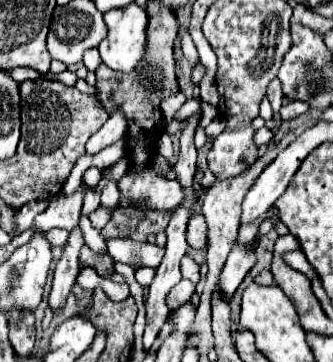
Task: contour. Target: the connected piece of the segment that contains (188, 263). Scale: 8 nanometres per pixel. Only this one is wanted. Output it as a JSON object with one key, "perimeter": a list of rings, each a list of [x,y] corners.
{"perimeter":[[[187,254],[181,258],[180,271],[181,274],[183,274],[183,278],[193,280],[195,284],[199,282],[199,280],[195,280],[195,278],[199,278],[199,266],[197,266],[197,262],[195,262],[193,258],[189,258]]]}

